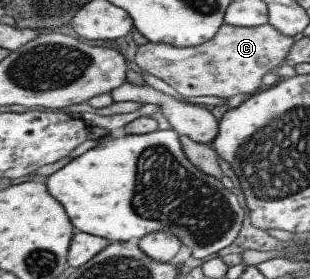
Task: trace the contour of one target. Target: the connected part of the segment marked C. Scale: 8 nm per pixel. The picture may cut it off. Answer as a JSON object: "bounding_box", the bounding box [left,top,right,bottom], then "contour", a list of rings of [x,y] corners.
{"bounding_box":[134,23,293,98],"contour":[[[224,23],[209,41],[195,47],[175,47],[168,43],[151,42],[139,45],[134,54],[134,61],[143,72],[163,80],[185,98],[201,97],[201,95],[228,98],[236,93],[258,91],[262,85],[263,75],[280,67],[293,44],[291,37],[279,33],[268,23],[257,27],[235,27]]]}

